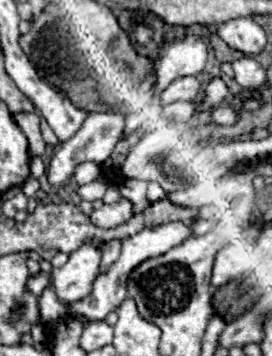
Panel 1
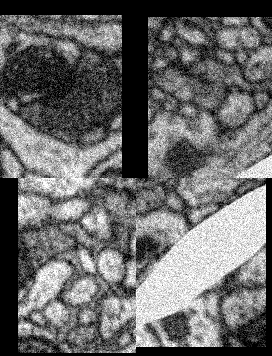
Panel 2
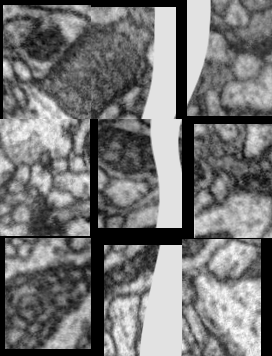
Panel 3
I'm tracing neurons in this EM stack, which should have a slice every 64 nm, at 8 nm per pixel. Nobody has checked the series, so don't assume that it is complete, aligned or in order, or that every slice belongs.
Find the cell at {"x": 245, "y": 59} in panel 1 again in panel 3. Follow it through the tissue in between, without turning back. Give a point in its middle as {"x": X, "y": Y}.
{"x": 247, "y": 65}

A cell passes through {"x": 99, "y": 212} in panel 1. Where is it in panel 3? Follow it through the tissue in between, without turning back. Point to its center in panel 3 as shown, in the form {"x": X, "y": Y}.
{"x": 123, "y": 193}

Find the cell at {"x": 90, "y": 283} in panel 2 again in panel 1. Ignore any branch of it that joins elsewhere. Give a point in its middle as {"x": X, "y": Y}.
{"x": 186, "y": 89}

